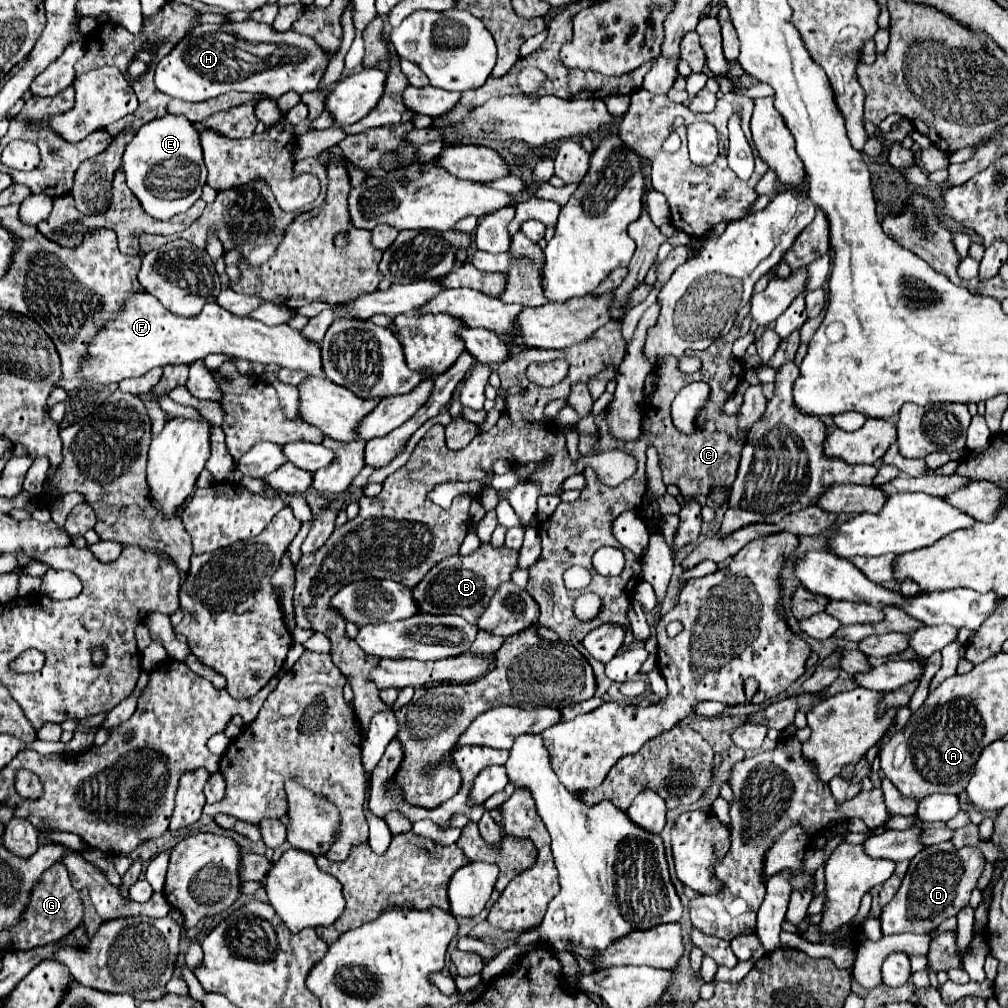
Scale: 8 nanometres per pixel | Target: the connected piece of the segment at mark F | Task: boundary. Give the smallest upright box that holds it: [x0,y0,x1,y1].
[77,292,323,384]

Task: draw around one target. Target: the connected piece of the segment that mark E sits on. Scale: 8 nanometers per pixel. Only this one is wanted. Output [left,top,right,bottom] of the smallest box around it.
[121,114,207,220]

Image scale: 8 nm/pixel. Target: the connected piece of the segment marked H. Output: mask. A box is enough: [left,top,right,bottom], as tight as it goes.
[155,22,331,102]

